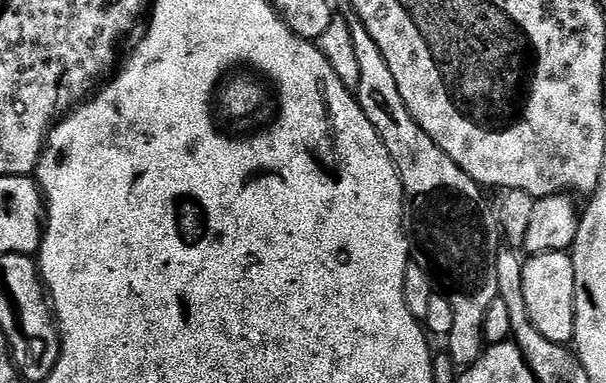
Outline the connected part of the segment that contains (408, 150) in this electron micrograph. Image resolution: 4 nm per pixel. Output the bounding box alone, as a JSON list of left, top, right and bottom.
[349,16,504,366]

